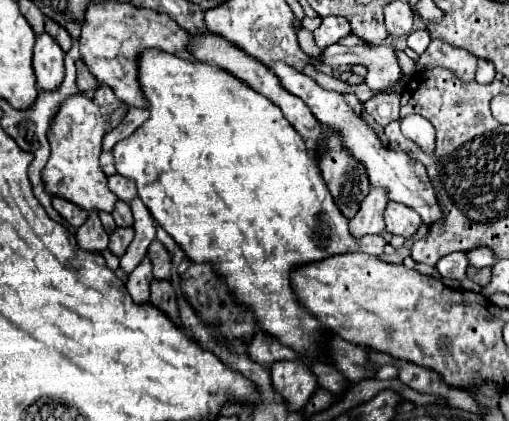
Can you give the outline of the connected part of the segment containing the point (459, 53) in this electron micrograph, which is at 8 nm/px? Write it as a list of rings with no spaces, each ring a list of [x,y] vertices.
[[[432,40],[426,52],[420,54],[420,58],[416,60],[414,68],[416,72],[418,70],[422,72],[434,66],[440,66],[440,68],[448,68],[458,80],[470,82],[475,78],[476,64],[478,64],[478,58],[472,56],[472,52],[464,48],[456,48],[444,40]]]

